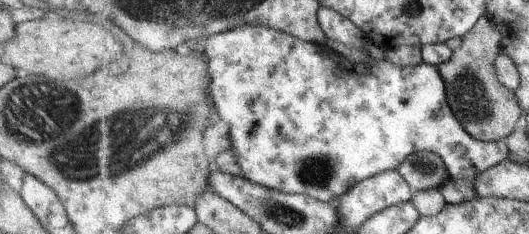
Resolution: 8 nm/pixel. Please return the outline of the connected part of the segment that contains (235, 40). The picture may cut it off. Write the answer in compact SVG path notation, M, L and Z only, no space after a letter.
M245 25L237 30L225 31L223 34L211 35L205 45L205 52L210 66L211 84L209 84L209 97L218 119L227 122L229 125L229 138L231 146L238 152L238 161L242 166L243 175L253 182L261 183L268 189L283 191L287 194L311 195L317 200L338 204L338 198L345 194L349 189L374 177L379 173L386 173L398 169L412 154L421 151L431 151L439 154L446 162L451 177L477 177L486 170L501 164L510 158L510 146L506 140L488 143L475 138L455 116L451 108L447 91L446 82L442 77L438 66L430 65L425 62L414 67L406 67L393 63L391 60L379 61L377 63L368 62L364 64L351 63L339 53L331 50L327 45L320 45L309 41L295 38L293 35L268 27L267 25Z

